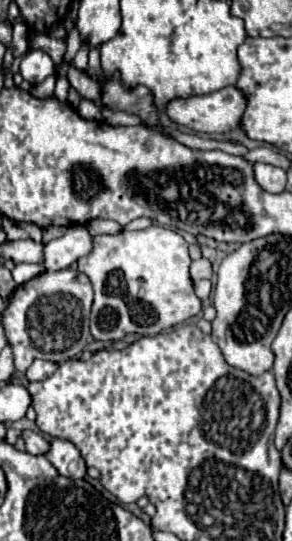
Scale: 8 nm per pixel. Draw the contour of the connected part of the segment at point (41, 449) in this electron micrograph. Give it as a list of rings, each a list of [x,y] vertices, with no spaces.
[[[24,430],[22,436],[24,436],[24,442],[26,442],[26,452],[38,456],[38,454],[46,454],[50,450],[50,440],[46,436],[32,432],[32,430]]]

